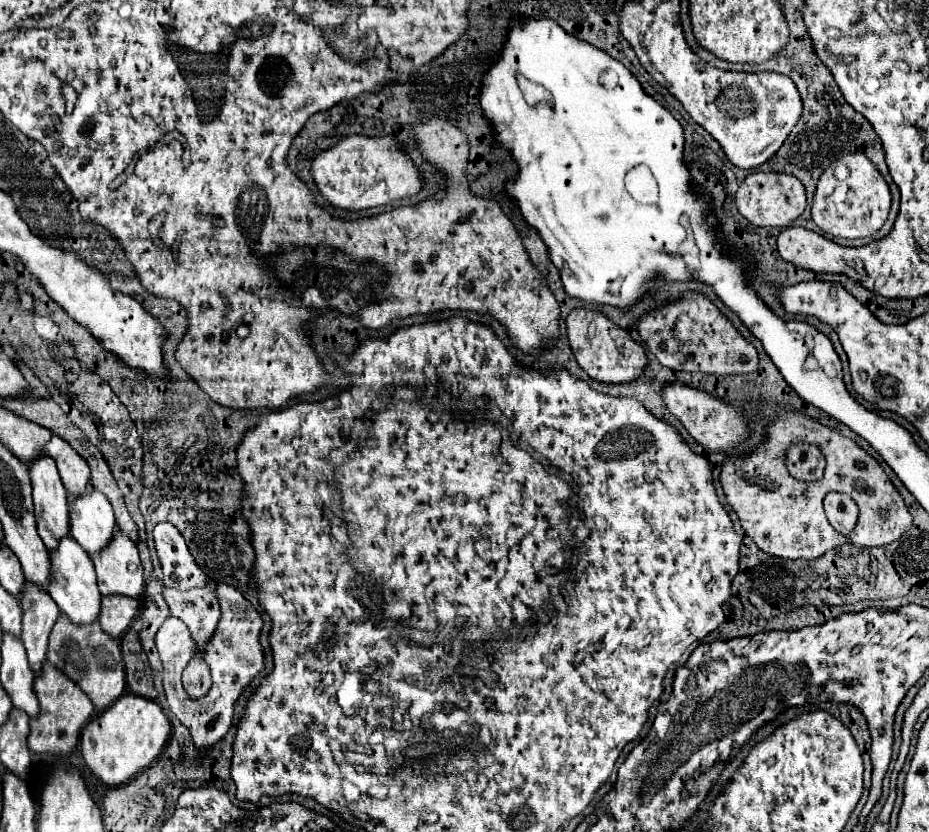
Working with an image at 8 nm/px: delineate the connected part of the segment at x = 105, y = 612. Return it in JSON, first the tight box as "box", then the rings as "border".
{"box":[100,595,140,639],"border":[[[108,595],[102,597],[102,613],[100,613],[100,625],[102,631],[112,635],[114,639],[120,639],[128,625],[134,621],[134,617],[140,611],[140,601],[124,595]]]}

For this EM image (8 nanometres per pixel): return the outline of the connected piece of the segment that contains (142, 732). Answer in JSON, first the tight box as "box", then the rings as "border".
{"box":[80,693,172,787],"border":[[[124,693],[110,709],[106,709],[104,713],[96,715],[80,733],[80,751],[84,757],[86,767],[108,787],[118,787],[124,785],[128,781],[134,779],[134,775],[138,771],[144,771],[148,767],[152,767],[152,763],[156,763],[156,759],[160,757],[160,753],[164,751],[168,739],[172,735],[172,723],[170,719],[164,715],[164,711],[160,709],[160,705],[152,699],[144,699],[138,697],[134,693]]]}

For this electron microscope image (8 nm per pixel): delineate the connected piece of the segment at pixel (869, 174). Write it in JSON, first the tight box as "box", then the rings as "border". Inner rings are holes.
{"box":[810,153,892,239],"border":[[[864,153],[842,155],[828,168],[834,169],[834,177],[838,181],[832,175],[826,175],[826,173],[820,175],[816,193],[812,199],[812,209],[810,209],[812,221],[824,233],[834,235],[834,237],[864,239],[864,237],[874,235],[886,223],[888,211],[890,211],[890,201],[892,201],[888,183],[880,175],[880,171],[876,171],[872,161]]]}

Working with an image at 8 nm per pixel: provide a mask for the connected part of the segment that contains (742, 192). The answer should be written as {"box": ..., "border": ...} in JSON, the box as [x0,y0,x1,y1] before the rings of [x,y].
{"box":[736,173,806,227],"border":[[[750,173],[740,189],[736,191],[736,205],[742,217],[758,227],[788,227],[792,225],[806,207],[804,185],[794,175],[784,173]]]}

